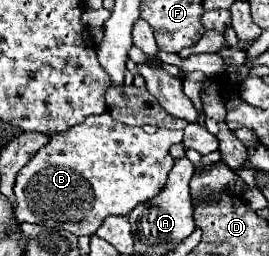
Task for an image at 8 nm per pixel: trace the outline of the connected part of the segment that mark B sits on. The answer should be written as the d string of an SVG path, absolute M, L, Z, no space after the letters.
M108 113L92 115L84 123L52 135L52 141L40 149L28 165L24 165L16 177L16 219L20 223L36 223L48 229L62 229L74 235L94 235L108 215L128 215L136 205L150 201L168 181L168 171L174 165L168 153L170 145L182 141L182 131L158 129L154 135L142 131L142 127L128 127L118 121L110 121Z

